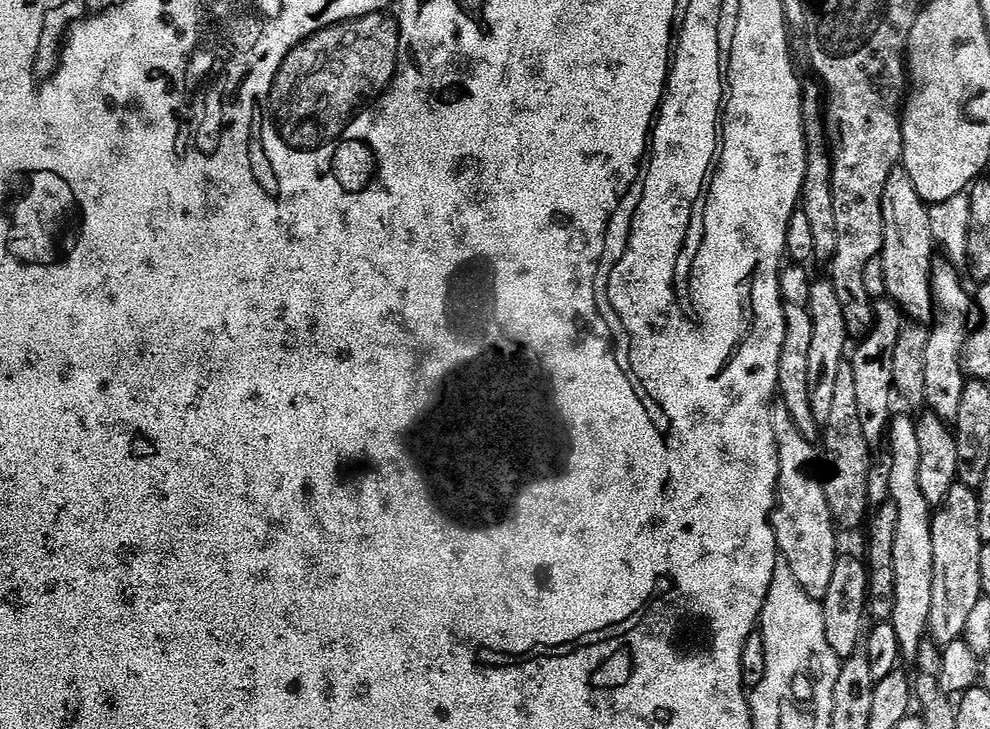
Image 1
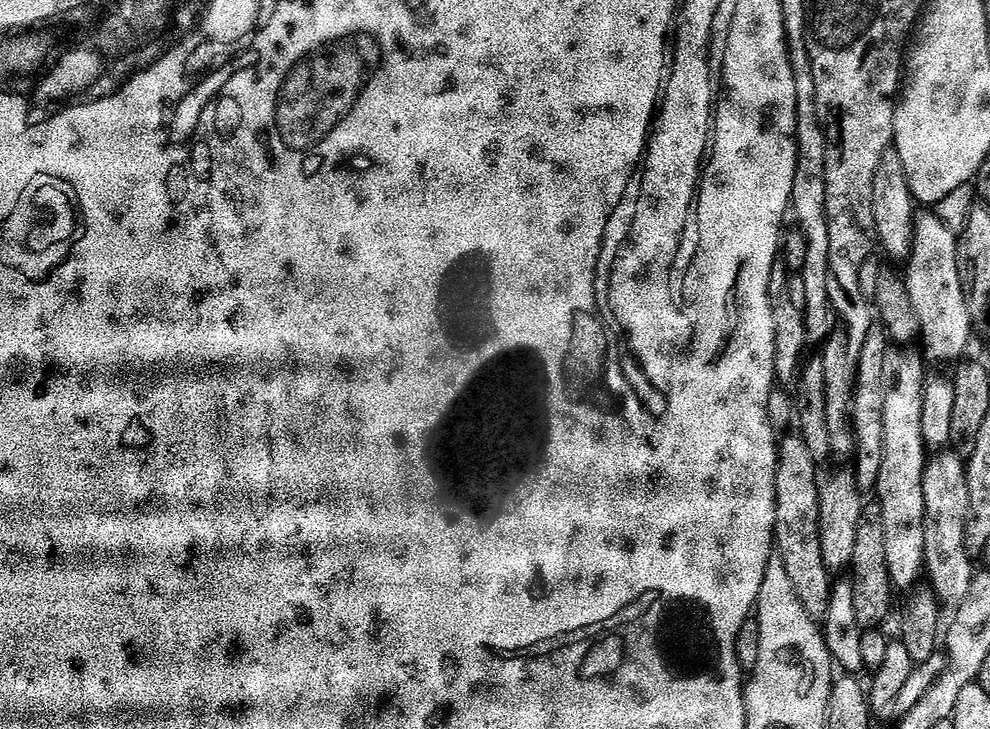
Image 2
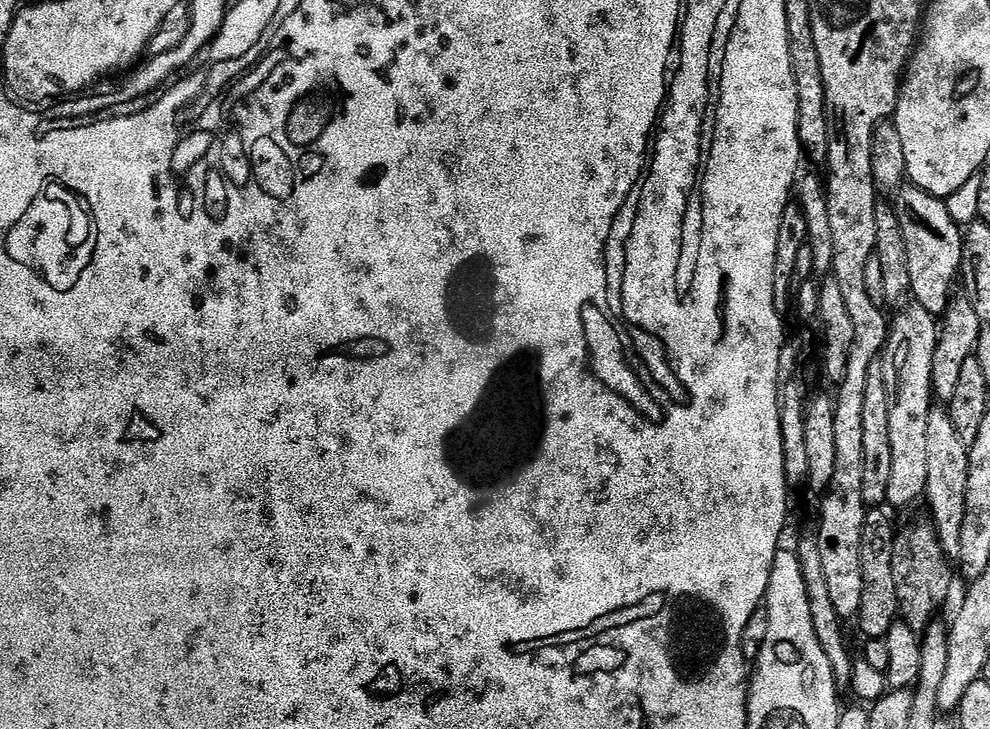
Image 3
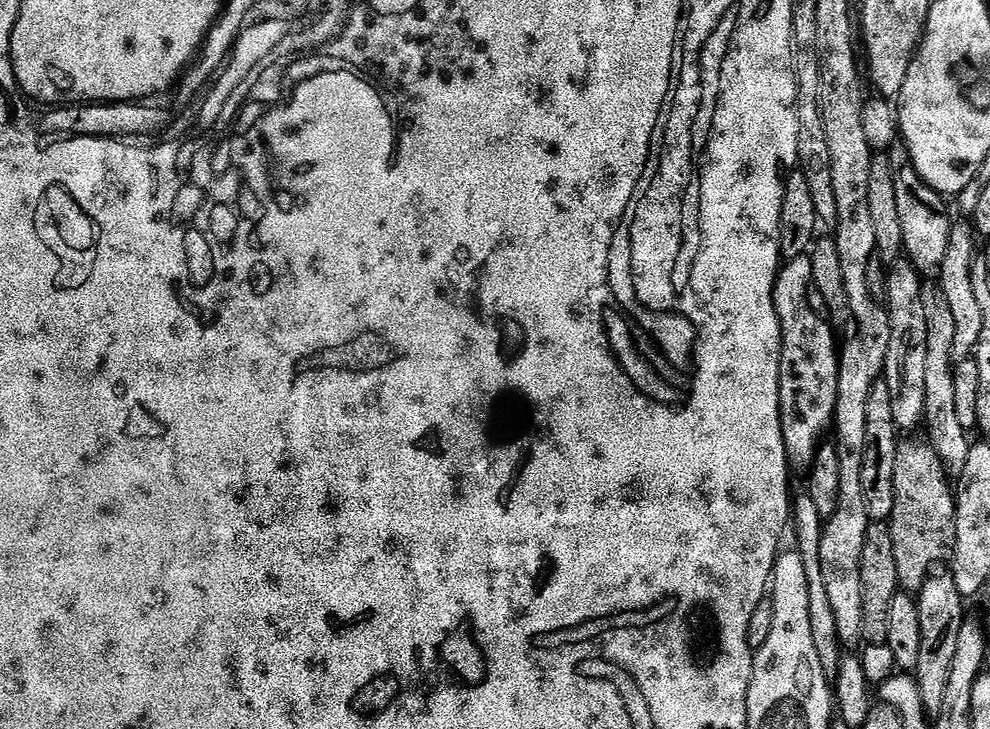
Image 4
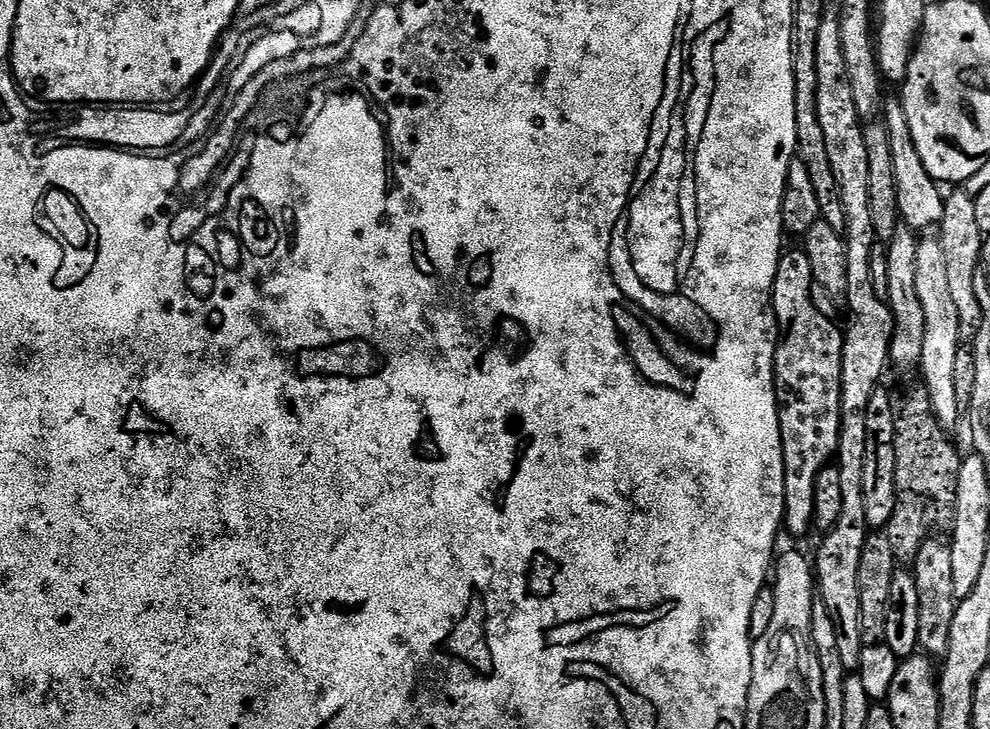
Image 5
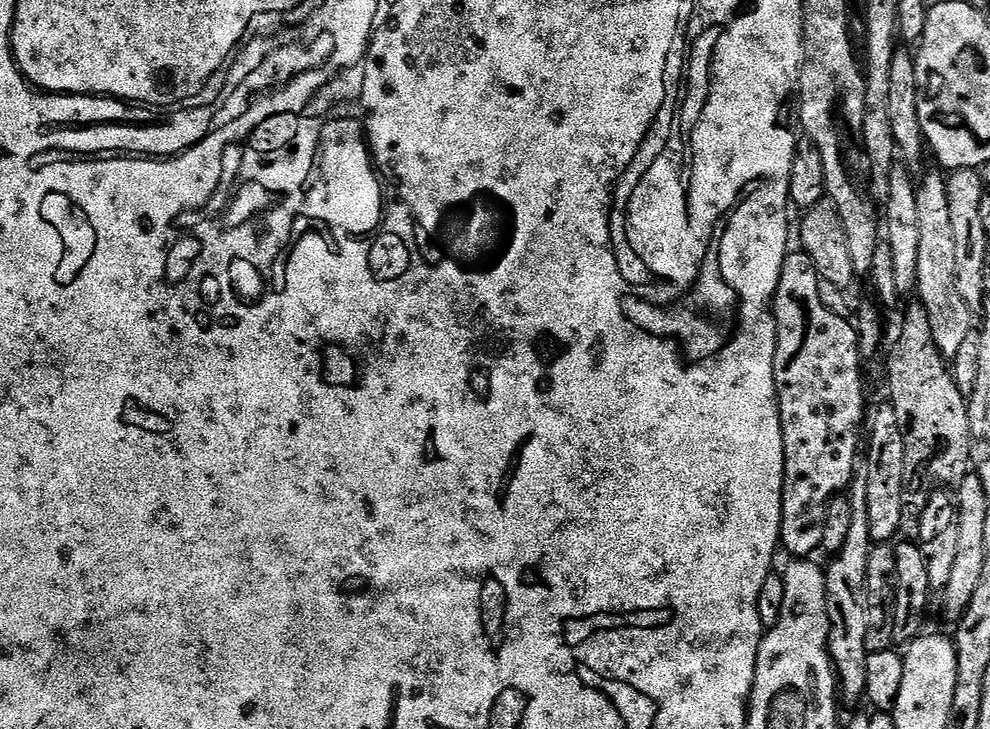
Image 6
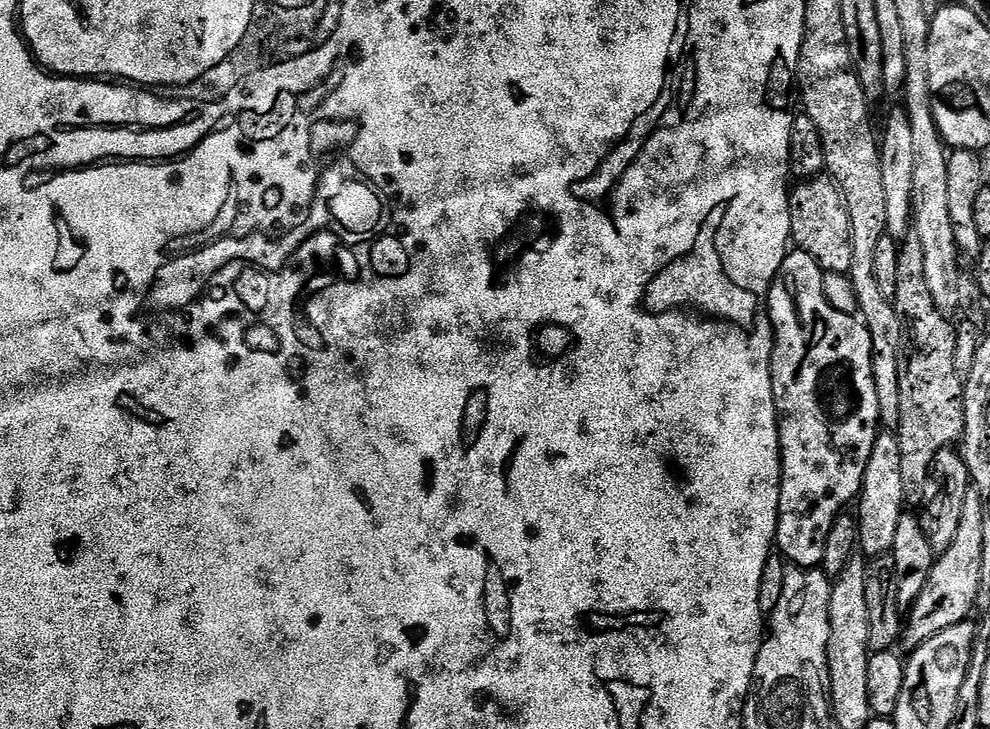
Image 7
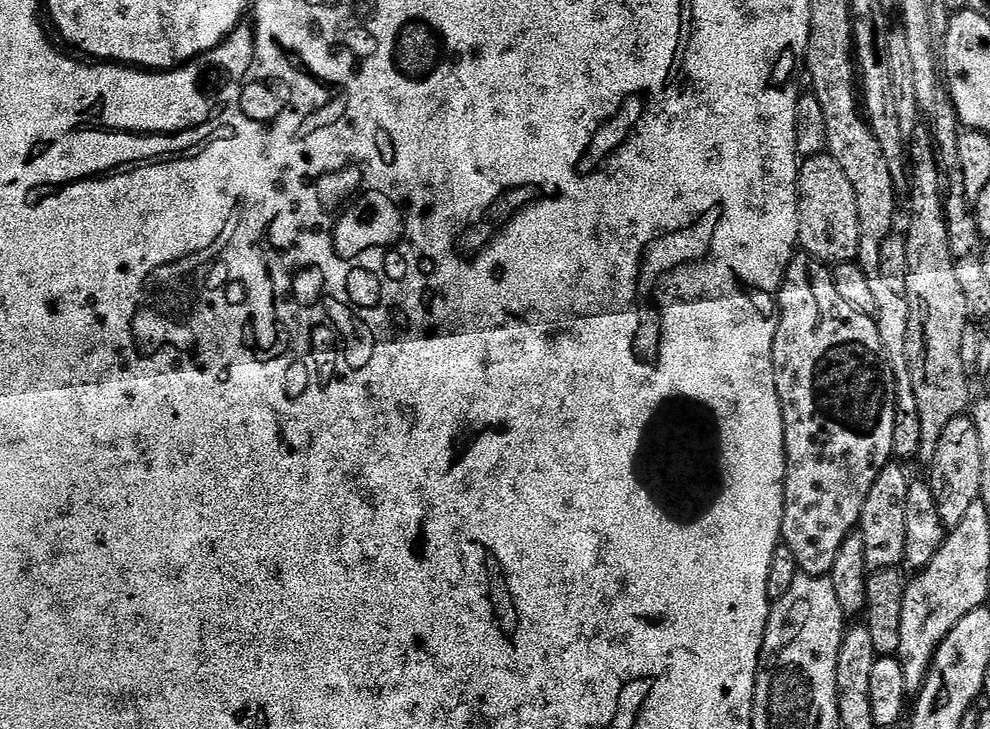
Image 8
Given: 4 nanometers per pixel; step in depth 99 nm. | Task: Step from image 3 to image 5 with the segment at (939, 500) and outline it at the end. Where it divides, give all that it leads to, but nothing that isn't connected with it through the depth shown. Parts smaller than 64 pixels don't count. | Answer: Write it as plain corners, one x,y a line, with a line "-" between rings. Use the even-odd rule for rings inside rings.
928,234
918,243
918,262
914,262
918,285
918,302
922,302
922,315
926,317
926,334
922,342
922,358
918,365
924,371
924,384
928,400
932,403
932,412
936,415
941,428
952,430
956,423
961,423
962,413
958,410
958,394
954,391
954,358
958,358
958,350
962,346
958,310
954,307
954,297
950,295
950,282
946,279
946,250
942,250
939,239

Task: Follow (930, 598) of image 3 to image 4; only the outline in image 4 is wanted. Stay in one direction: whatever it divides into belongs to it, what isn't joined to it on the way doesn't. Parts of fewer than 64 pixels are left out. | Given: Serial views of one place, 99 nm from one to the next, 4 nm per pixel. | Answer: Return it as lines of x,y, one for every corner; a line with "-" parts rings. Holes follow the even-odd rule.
901,443
894,458
894,506
886,523
890,542
894,546
894,570
898,570
897,585
905,593
919,593
935,564
949,559
956,540
956,497
953,487
944,481
943,467
931,444

